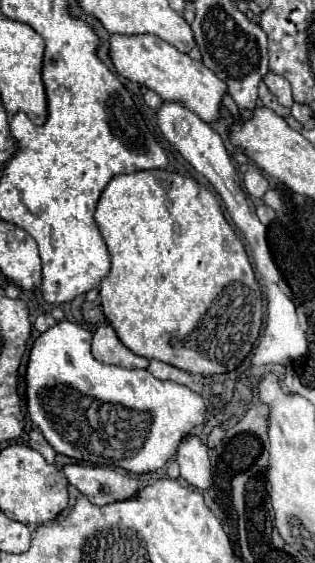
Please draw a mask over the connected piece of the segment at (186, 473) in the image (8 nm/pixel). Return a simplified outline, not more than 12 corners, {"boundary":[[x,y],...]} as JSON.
{"boundary":[[188,435],[176,449],[180,475],[198,489],[212,485],[208,447]]}

